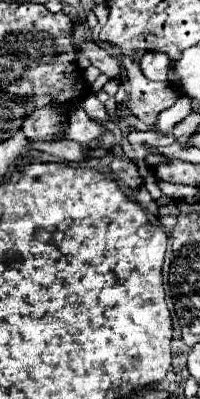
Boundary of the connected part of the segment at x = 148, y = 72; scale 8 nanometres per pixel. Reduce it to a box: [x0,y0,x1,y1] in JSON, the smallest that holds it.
[139,52,171,82]

